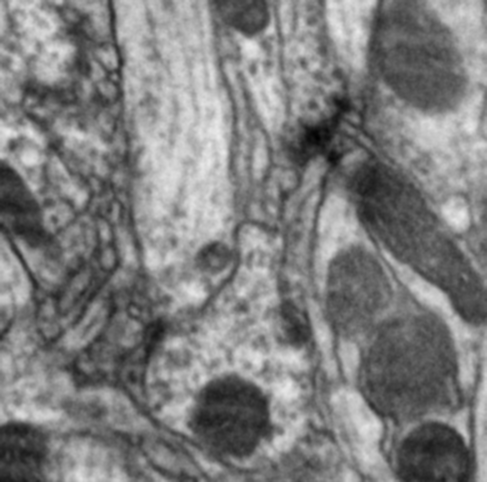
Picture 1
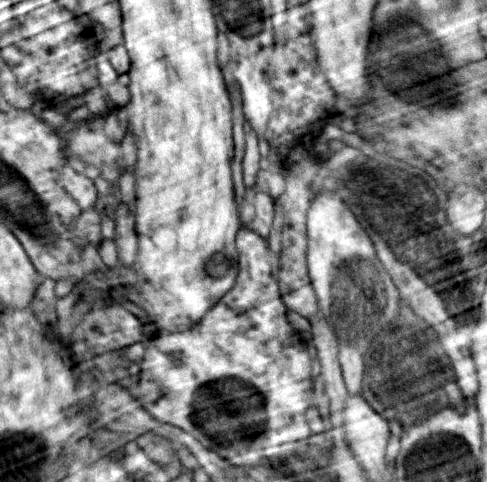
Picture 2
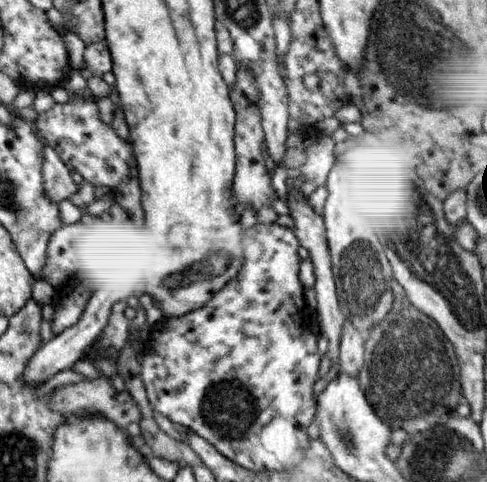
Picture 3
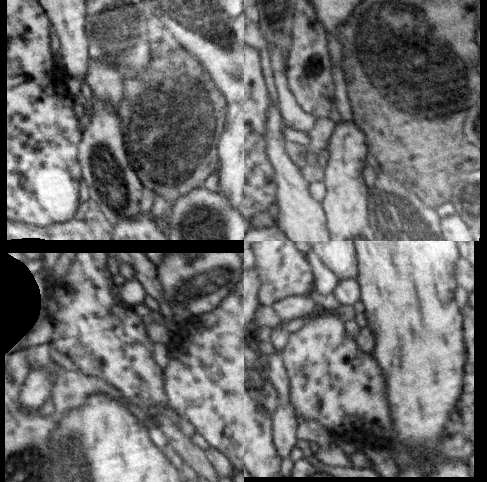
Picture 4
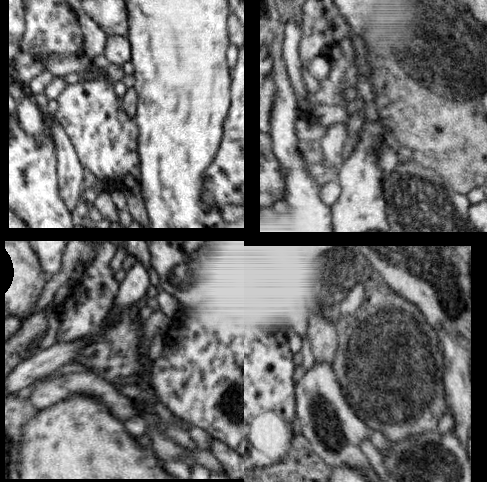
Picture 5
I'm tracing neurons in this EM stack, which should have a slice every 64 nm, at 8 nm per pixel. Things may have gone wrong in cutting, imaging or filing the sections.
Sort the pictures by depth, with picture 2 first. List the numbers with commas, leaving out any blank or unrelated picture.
2, 1, 3, 5, 4

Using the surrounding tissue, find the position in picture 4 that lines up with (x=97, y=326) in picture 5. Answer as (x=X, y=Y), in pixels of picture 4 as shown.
(x=95, y=329)

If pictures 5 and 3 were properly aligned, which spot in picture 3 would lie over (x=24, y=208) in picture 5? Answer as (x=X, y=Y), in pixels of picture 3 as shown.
(x=3, y=210)

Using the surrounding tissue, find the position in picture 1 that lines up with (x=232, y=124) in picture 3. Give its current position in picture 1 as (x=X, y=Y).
(x=231, y=122)

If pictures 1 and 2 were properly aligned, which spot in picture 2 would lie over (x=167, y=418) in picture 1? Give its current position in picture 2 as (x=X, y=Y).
(x=165, y=412)

